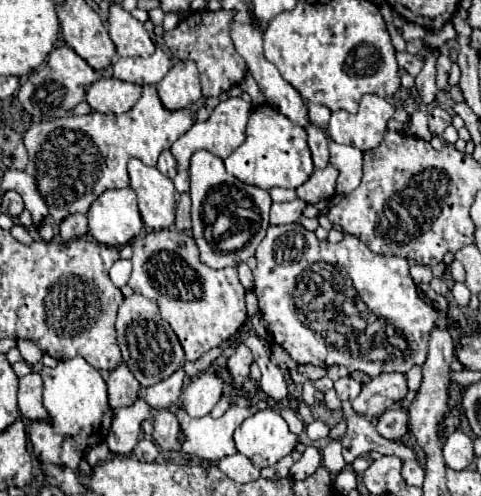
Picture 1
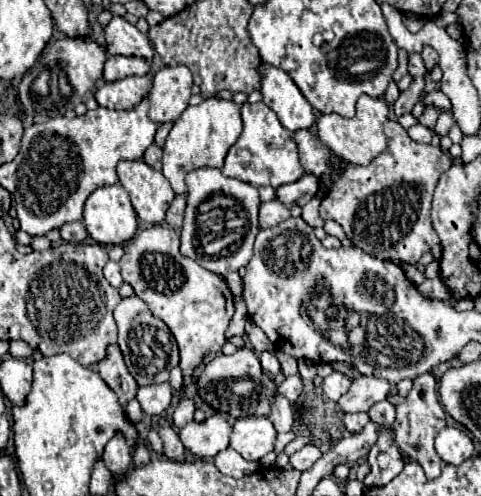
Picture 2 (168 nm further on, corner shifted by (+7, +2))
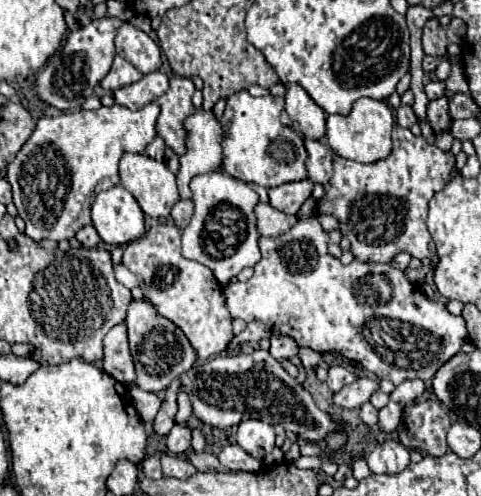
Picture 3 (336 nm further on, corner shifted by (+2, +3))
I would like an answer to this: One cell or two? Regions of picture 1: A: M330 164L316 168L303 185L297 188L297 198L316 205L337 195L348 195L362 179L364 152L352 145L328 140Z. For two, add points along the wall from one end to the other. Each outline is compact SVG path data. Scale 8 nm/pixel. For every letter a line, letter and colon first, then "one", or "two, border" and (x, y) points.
A: two, border (330, 164), (338, 170), (335, 186), (336, 193)

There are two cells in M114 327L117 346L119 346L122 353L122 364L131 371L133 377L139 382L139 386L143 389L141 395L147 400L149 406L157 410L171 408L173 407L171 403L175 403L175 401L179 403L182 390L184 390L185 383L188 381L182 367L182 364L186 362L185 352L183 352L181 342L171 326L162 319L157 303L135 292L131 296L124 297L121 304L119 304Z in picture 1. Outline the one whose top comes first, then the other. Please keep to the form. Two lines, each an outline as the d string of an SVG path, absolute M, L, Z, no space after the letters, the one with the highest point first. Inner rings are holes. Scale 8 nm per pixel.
M139 293L124 297L119 304L115 322L117 346L124 364L142 389L170 377L186 362L181 342L171 326L162 319L155 301Z
M181 366L167 379L141 390L141 395L154 410L171 408L173 407L171 403L181 401L182 390L187 381L185 370Z

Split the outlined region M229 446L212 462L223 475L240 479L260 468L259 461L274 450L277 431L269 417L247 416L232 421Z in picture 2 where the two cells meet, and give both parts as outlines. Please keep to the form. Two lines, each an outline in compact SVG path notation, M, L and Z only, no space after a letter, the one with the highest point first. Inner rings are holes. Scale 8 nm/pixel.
M247 416L232 421L232 424L229 446L244 459L259 462L274 450L277 431L269 417Z
M230 446L218 452L211 460L220 473L236 479L252 475L252 473L255 473L260 468L259 462L244 459L238 451L232 449Z

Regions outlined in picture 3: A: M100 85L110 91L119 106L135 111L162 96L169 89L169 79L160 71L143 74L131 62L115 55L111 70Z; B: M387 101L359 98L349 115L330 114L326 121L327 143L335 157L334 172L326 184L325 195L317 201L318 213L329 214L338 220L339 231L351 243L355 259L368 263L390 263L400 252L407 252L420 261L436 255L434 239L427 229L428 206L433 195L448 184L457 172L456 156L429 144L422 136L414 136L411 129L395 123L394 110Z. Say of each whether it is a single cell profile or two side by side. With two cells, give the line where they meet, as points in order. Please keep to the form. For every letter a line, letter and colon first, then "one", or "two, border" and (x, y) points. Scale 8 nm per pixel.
A: two, border (144, 74), (136, 81), (110, 92)
B: two, border (394, 122), (391, 130), (391, 148), (382, 159), (364, 163), (335, 155)

